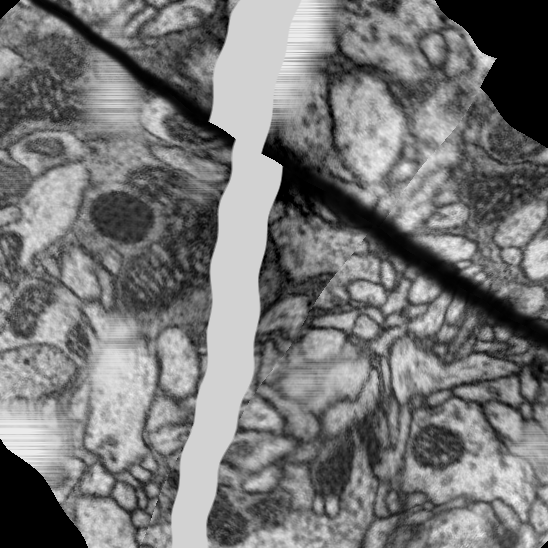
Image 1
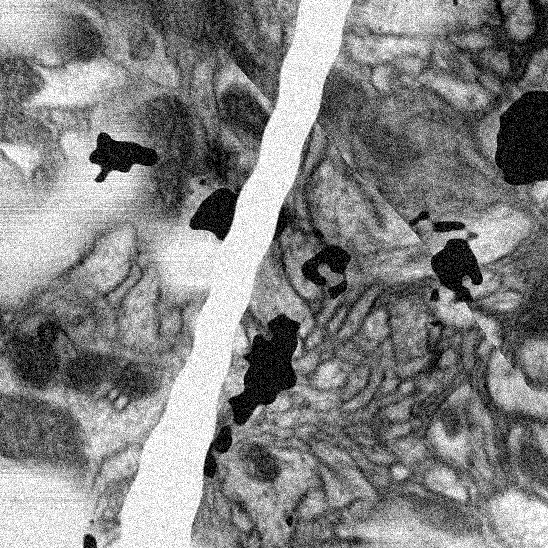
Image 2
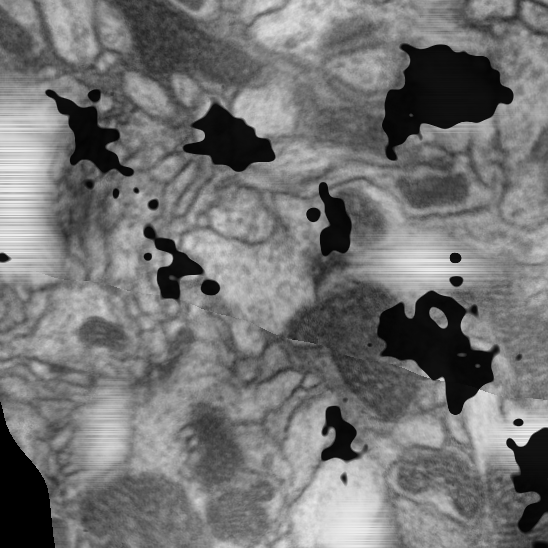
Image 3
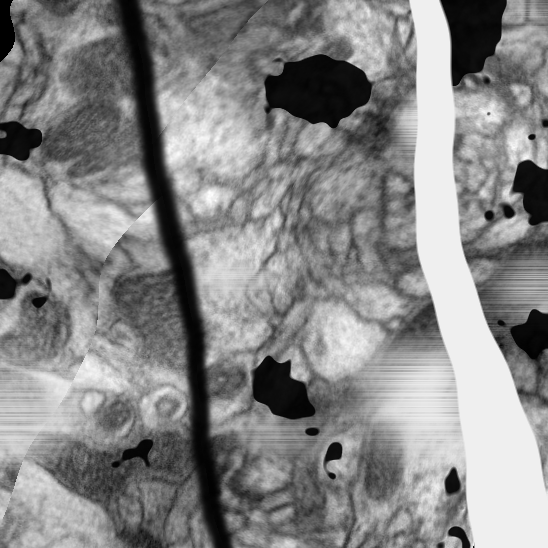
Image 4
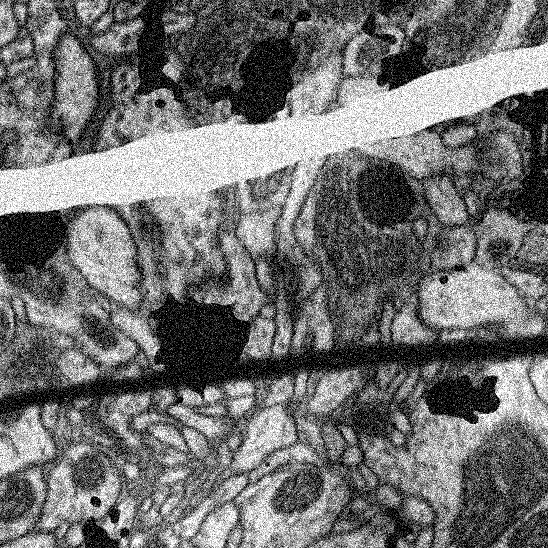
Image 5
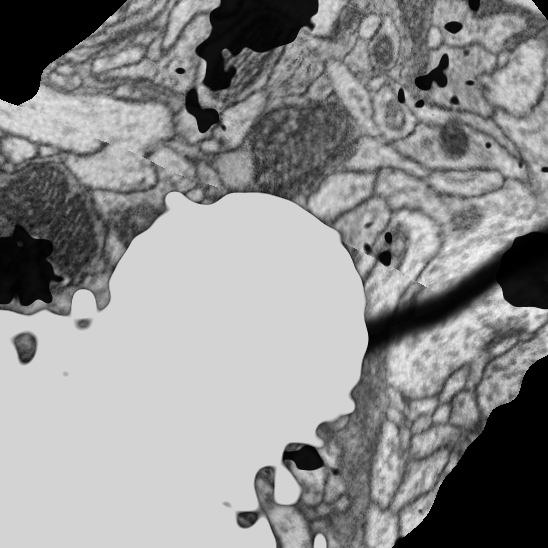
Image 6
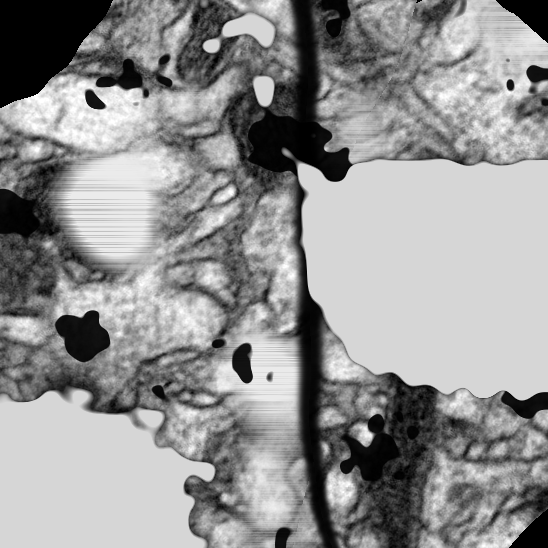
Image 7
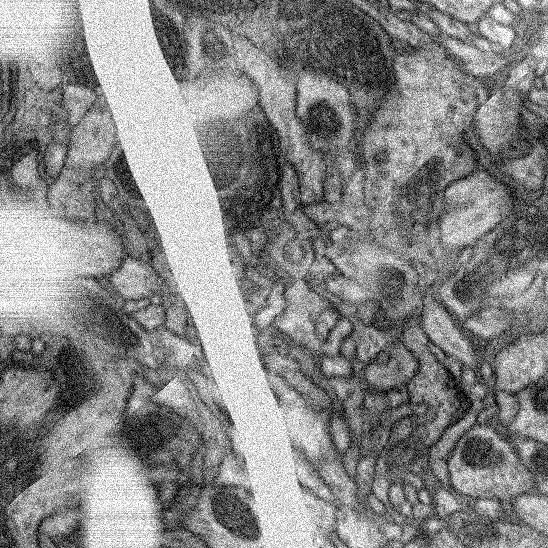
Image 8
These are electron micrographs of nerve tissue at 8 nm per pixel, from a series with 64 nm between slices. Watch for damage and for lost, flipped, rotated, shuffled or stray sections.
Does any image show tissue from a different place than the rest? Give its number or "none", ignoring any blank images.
none

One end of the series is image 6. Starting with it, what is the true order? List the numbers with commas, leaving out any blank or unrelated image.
6, 7, 4, 3, 2, 1, 5, 8

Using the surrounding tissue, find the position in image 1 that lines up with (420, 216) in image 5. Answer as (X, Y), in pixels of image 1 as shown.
(104, 256)

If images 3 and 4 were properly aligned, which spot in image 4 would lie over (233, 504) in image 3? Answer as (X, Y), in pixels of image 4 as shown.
(100, 136)

